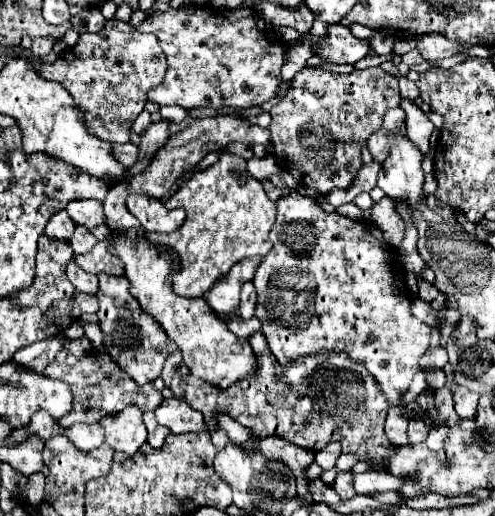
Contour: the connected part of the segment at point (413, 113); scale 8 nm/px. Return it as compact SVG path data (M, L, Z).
M401 99L401 109L407 113L407 121L405 121L407 123L407 137L415 143L415 147L425 157L429 151L429 137L435 127L427 119L427 115L411 99Z

